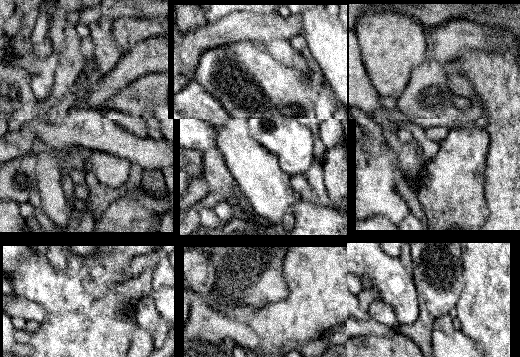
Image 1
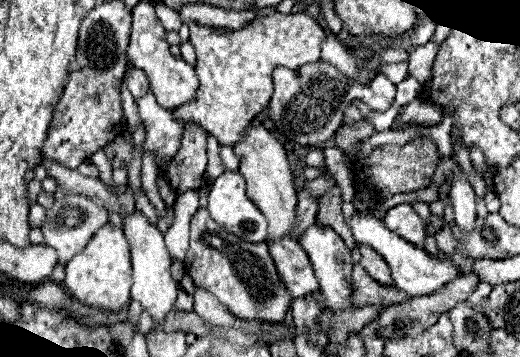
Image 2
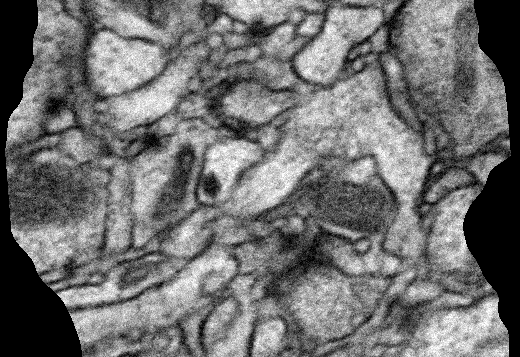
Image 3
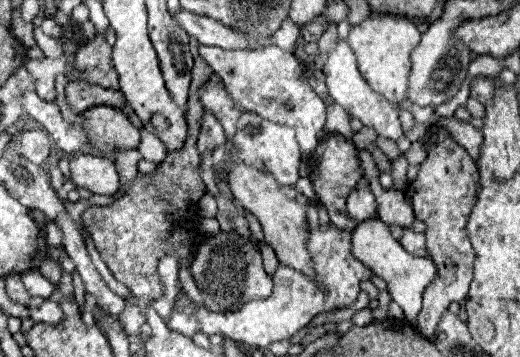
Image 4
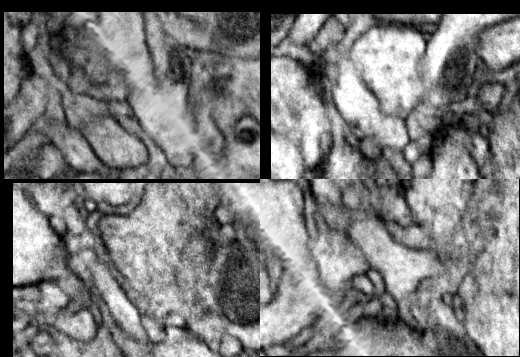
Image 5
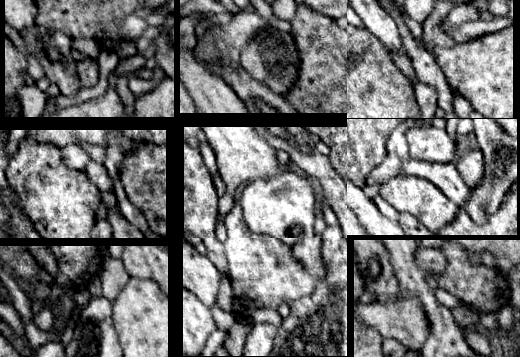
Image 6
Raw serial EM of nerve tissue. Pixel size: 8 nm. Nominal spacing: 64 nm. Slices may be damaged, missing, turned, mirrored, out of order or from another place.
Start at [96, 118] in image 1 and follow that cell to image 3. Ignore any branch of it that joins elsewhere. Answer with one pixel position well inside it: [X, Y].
[223, 356]

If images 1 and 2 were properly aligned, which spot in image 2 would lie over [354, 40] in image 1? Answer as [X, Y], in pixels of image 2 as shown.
[132, 290]

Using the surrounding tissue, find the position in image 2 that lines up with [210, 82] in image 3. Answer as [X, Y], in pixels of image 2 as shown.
[152, 193]

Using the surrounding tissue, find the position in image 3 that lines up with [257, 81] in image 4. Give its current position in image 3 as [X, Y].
[163, 189]

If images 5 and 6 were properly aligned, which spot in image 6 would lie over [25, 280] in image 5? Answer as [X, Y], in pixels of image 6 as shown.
[483, 40]

